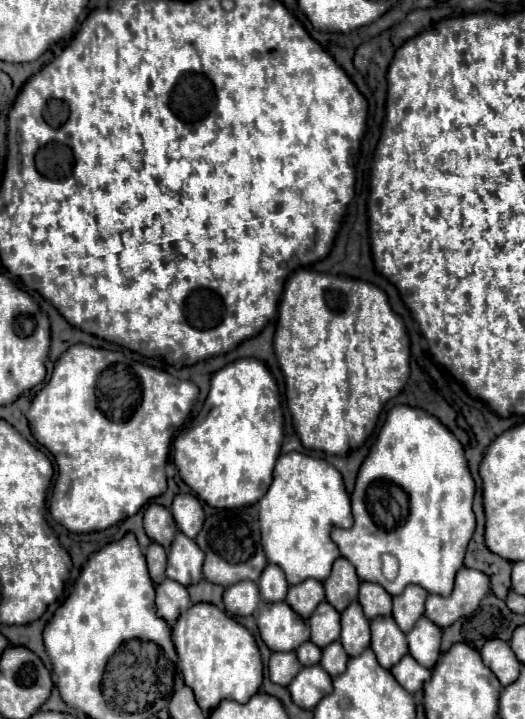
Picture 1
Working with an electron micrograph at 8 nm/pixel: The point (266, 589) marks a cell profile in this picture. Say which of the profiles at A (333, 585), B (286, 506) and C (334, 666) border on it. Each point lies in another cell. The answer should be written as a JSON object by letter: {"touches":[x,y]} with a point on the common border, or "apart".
{"A":"apart","B":{"touches":[281,569]},"C":"apart"}

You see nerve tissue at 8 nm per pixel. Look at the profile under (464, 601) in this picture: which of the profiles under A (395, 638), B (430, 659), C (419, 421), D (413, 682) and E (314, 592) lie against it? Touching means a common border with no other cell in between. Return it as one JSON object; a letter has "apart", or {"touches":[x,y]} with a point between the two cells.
{"A":"apart","B":{"touches":[432,621]},"C":{"touches":[453,586]},"D":"apart","E":"apart"}

